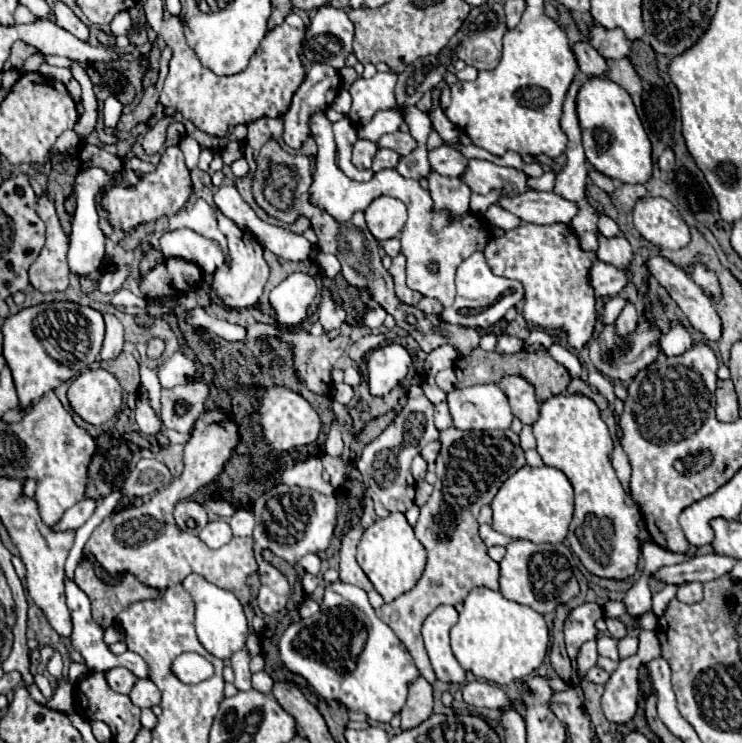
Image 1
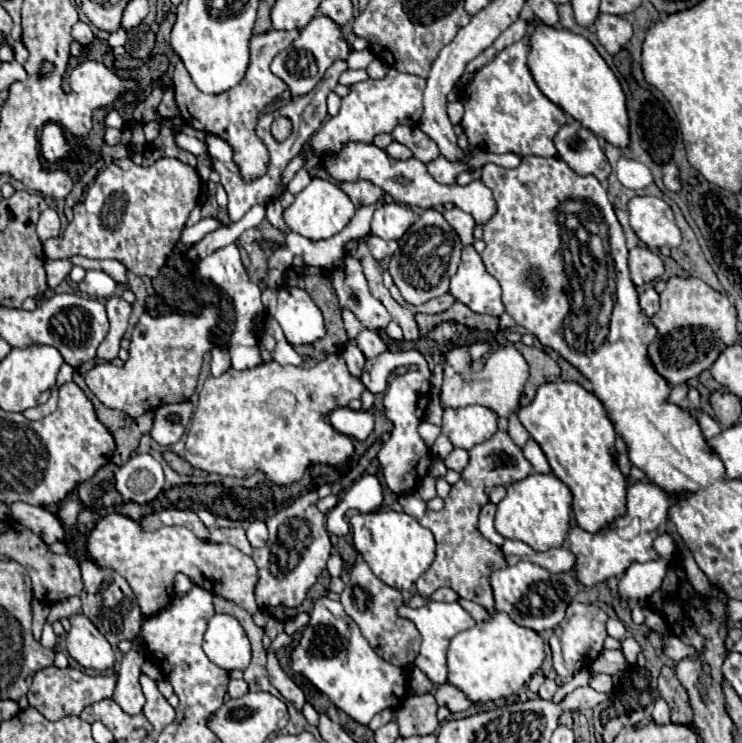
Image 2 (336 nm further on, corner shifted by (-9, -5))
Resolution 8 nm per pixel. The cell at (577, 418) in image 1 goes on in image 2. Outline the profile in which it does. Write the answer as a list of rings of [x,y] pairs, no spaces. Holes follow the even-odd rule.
[[[557,379],[543,383],[535,399],[519,409],[519,421],[539,443],[553,473],[571,489],[573,517],[585,531],[599,531],[617,515],[625,515],[625,477],[615,467],[615,429],[605,415],[601,401],[575,381]]]

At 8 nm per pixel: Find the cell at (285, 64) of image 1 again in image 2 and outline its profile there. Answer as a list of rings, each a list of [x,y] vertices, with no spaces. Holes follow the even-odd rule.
[[[267,31],[265,35],[253,35],[251,43],[249,43],[249,53],[251,53],[251,61],[249,61],[249,69],[243,77],[243,81],[221,93],[221,95],[207,95],[203,91],[199,91],[195,87],[195,83],[191,81],[189,73],[185,71],[183,63],[179,61],[175,65],[175,73],[173,73],[173,85],[175,85],[175,101],[181,113],[181,119],[191,125],[197,131],[205,131],[205,133],[213,133],[219,135],[223,141],[227,141],[233,149],[233,159],[239,167],[239,175],[245,183],[255,181],[259,177],[265,175],[267,171],[267,163],[265,161],[265,145],[259,137],[255,137],[255,125],[259,119],[259,113],[273,103],[283,91],[287,91],[285,83],[281,83],[281,79],[277,79],[271,71],[269,65],[273,61],[273,57],[283,51],[285,47],[289,47],[295,39],[299,37],[299,31]]]

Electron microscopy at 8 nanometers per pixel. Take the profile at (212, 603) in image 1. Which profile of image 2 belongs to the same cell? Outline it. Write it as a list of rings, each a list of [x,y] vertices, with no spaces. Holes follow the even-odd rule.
[[[213,615],[205,631],[205,655],[221,669],[245,669],[251,661],[251,645],[243,627],[231,615]]]

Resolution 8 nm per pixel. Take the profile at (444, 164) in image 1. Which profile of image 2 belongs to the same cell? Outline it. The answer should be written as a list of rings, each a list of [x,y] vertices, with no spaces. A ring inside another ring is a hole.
[[[399,125],[391,131],[391,137],[403,145],[407,145],[417,159],[421,159],[423,163],[433,161],[439,155],[439,147],[435,145],[435,141],[425,135],[419,127],[409,127],[409,125]]]

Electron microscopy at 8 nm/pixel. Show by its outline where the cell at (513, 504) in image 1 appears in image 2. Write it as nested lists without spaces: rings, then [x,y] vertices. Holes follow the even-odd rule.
[[[533,473],[507,487],[507,495],[497,505],[495,529],[507,539],[519,539],[535,551],[549,551],[565,543],[565,535],[571,527],[571,491],[553,473]]]

